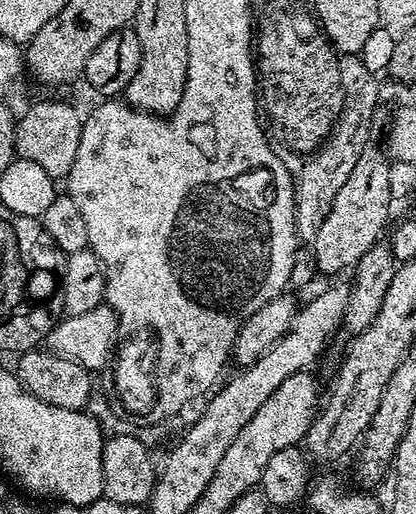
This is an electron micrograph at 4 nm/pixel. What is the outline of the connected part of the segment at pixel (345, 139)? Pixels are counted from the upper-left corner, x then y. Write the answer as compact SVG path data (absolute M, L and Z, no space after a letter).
M339 55L338 69L341 76L342 107L337 121L326 142L305 160L295 179L295 231L300 242L311 243L318 229L332 208L333 198L353 171L356 160L370 140L369 123L379 101L378 76L366 69L358 55Z

